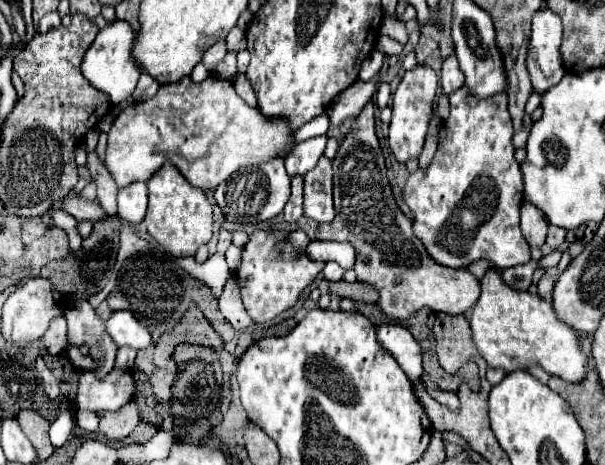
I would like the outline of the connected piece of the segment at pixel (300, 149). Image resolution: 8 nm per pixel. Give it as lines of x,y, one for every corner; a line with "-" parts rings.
321,135
321,137
313,137
313,139
307,139
303,143
297,143
289,155
285,157
285,167
287,167
287,173
293,177
293,175
305,175
307,171
311,171
319,157
323,155
325,151
325,143
327,143
327,137

